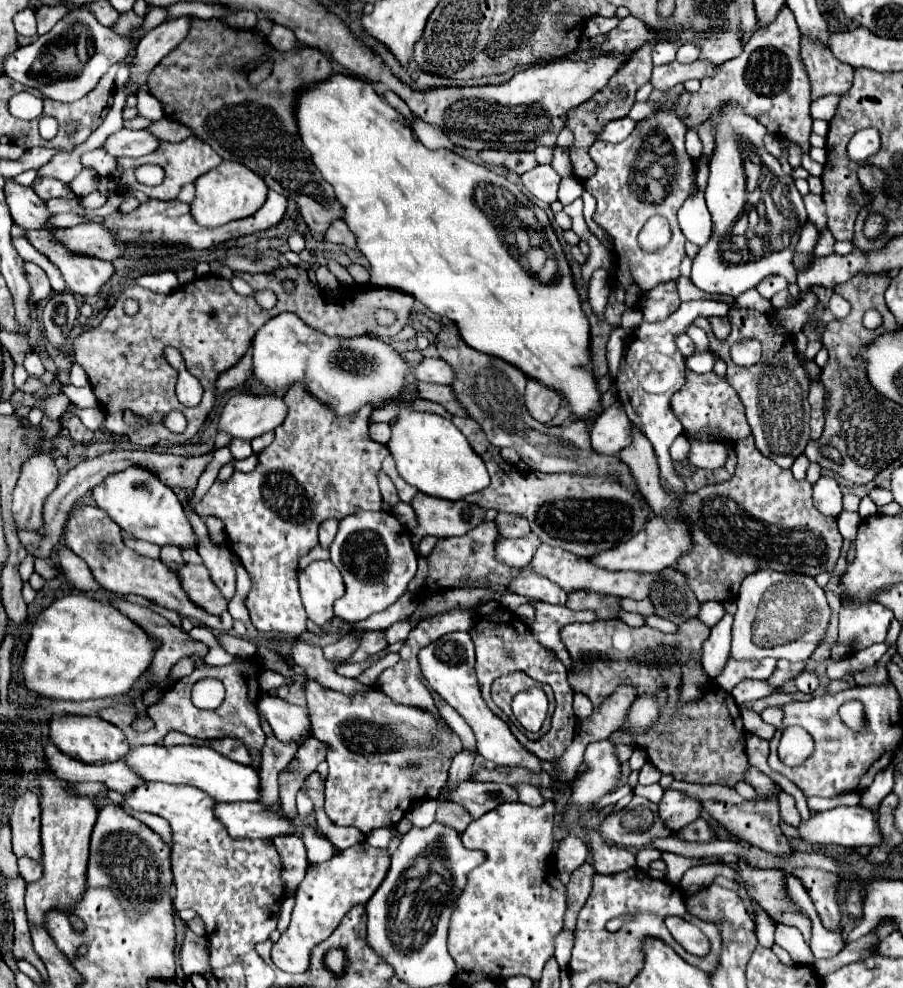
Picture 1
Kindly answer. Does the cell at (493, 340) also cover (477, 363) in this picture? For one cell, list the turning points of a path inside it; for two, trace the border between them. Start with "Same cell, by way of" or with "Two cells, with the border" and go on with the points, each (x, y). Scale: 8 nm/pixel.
Two cells, with the border (445, 320), (455, 323), (460, 337), (469, 348), (510, 363), (511, 366), (521, 370), (527, 378)

